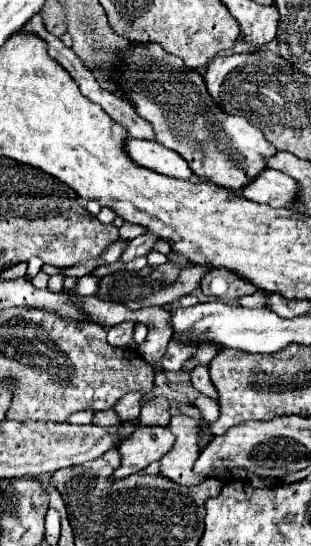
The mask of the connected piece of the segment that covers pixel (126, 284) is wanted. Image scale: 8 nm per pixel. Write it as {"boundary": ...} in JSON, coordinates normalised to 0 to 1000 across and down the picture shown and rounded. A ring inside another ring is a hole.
{"boundary":[[[550,476],[518,484],[518,487],[505,487],[505,491],[466,487],[447,498],[389,495],[389,498],[350,502],[350,505],[318,513],[325,527],[318,527],[312,542],[331,546],[331,549],[389,553],[421,568],[447,568],[447,564],[466,564],[466,560],[550,560],[550,557],[576,553],[582,542],[621,538],[640,527],[653,505],[666,498],[678,498],[678,495],[685,491],[666,487],[666,484],[614,484],[614,480],[601,480],[601,487],[582,491],[569,480],[550,480]]]}

